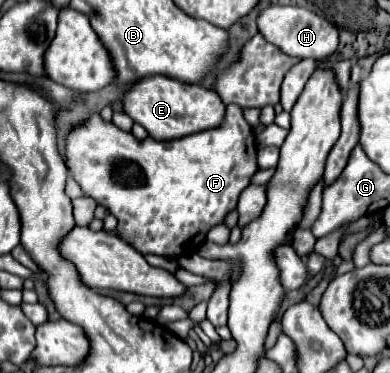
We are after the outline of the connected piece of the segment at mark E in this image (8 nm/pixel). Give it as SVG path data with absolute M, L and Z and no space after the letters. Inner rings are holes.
M147 76L147 80L139 80L131 92L123 94L121 104L125 114L141 124L155 140L173 140L207 128L217 128L225 116L225 104L213 90L199 84L183 84L169 76Z

